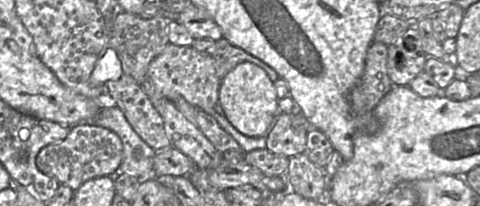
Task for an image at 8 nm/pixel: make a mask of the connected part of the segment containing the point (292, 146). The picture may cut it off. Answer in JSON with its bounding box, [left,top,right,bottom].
[266,113,310,158]

